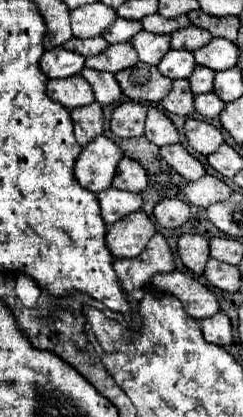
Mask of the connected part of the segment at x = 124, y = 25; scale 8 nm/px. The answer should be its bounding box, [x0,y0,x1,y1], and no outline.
[103,18,143,44]

